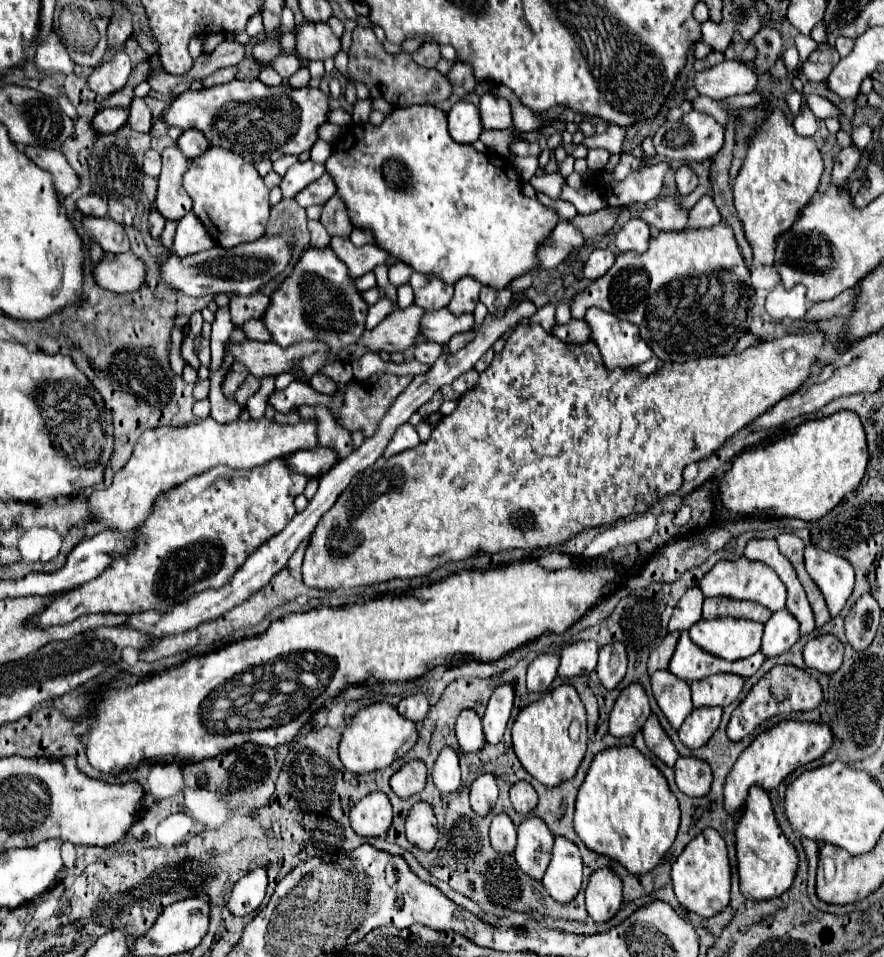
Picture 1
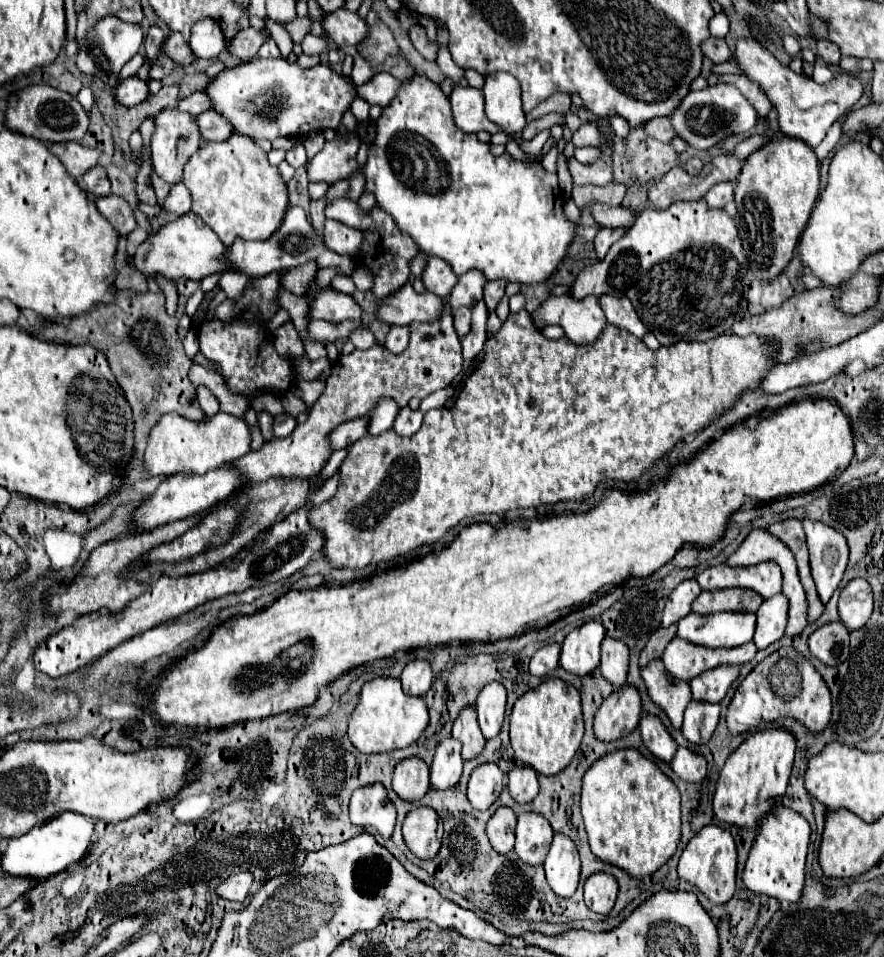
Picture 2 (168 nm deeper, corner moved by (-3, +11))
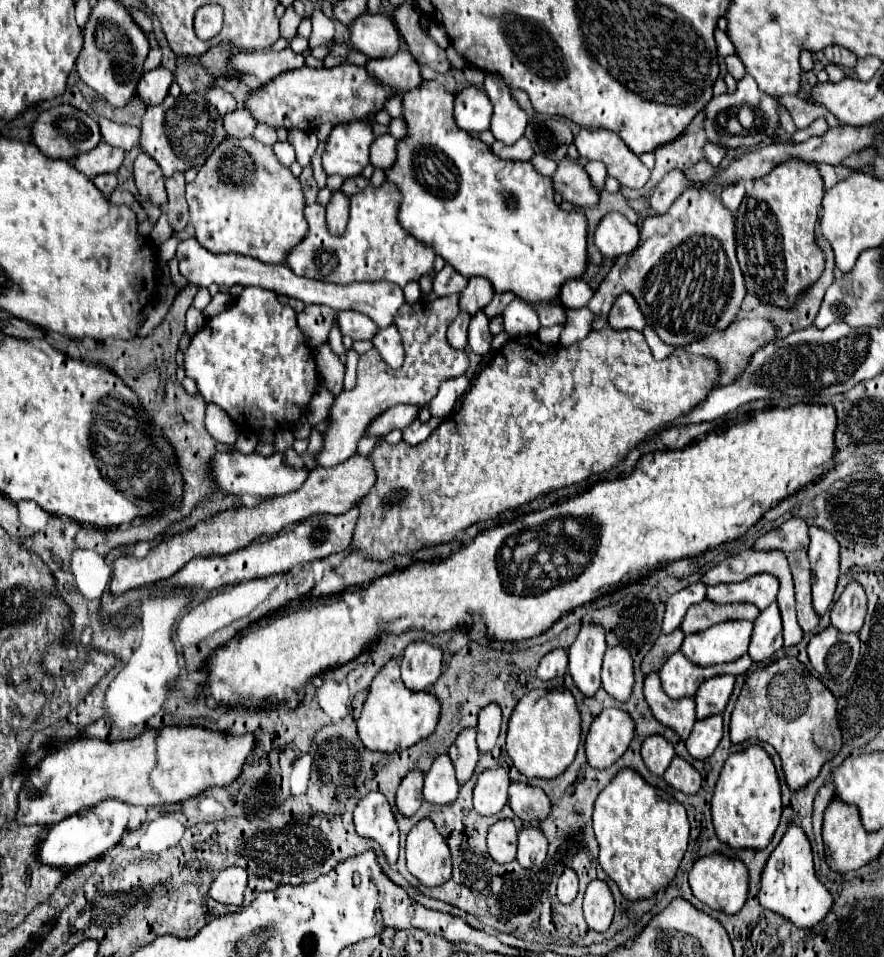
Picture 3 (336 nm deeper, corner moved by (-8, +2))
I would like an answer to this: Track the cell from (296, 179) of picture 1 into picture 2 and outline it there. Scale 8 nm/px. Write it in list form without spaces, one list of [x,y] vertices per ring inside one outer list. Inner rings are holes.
[[[295,139],[293,147],[287,151],[285,159],[287,159],[287,163],[293,165],[295,169],[299,169],[299,165],[307,165],[307,155],[305,155],[305,147],[303,147],[303,141],[301,141],[301,139]]]

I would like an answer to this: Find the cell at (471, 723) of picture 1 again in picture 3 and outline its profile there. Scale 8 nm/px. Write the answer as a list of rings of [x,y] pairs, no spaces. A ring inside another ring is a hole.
[[[466,728],[458,734],[454,744],[448,750],[452,764],[456,768],[456,778],[460,784],[468,782],[478,764],[480,752],[476,750],[476,728]]]

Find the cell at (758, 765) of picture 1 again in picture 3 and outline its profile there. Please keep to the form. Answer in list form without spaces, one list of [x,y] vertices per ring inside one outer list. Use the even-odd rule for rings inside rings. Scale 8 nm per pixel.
[[[750,746],[732,754],[720,772],[712,798],[712,820],[716,834],[732,848],[766,848],[782,814],[780,778],[770,754],[762,746]]]

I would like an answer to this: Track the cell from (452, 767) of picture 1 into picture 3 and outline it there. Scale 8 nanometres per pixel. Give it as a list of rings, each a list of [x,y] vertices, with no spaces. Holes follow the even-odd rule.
[[[446,754],[438,756],[424,778],[424,800],[440,806],[452,804],[458,796],[458,790],[460,784],[456,782],[456,770],[452,766],[452,760]]]

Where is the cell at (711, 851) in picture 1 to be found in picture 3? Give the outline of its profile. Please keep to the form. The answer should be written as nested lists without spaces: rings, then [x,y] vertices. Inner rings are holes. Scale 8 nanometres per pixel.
[[[718,852],[702,856],[692,864],[692,868],[688,872],[688,882],[690,882],[690,888],[692,888],[694,896],[714,910],[722,910],[726,914],[736,914],[746,902],[748,870],[736,858],[728,858],[728,856],[718,854]]]

